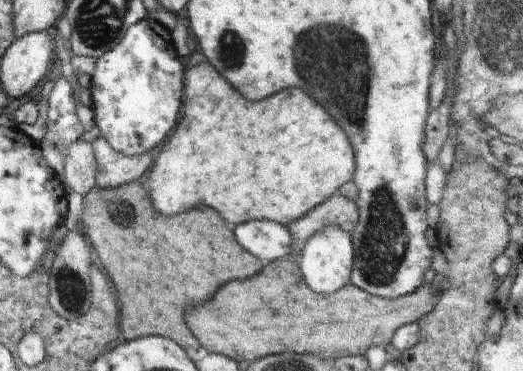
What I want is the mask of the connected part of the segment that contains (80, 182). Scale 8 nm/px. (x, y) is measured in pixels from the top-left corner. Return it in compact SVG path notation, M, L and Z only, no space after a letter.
M84 139L70 142L64 150L61 177L68 193L86 195L96 184L97 165L93 145Z

